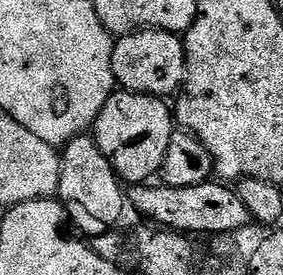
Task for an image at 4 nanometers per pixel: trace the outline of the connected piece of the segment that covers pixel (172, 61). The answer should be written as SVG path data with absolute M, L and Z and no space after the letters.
M138 30L135 34L122 35L113 48L113 76L124 91L166 99L167 94L178 95L186 75L187 49L178 34L167 30Z

